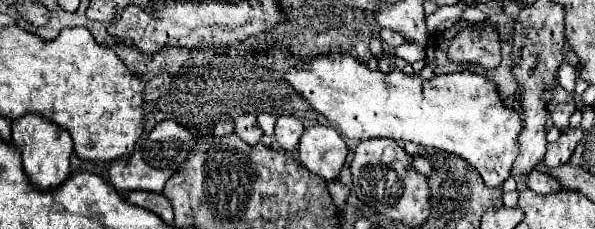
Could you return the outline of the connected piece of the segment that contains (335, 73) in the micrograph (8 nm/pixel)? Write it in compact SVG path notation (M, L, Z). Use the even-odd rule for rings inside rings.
M330 53L314 59L308 65L294 67L294 73L288 75L288 81L294 83L296 93L304 95L318 113L326 115L328 121L338 123L340 131L348 139L364 141L372 137L388 137L398 143L414 141L416 145L456 153L472 167L476 167L488 187L500 187L510 177L510 169L518 153L518 135L524 129L522 109L506 107L496 83L484 75L474 73L472 69L464 69L452 75L436 75L430 81L424 81L418 75L406 75L398 69L392 73L372 71L352 55Z

